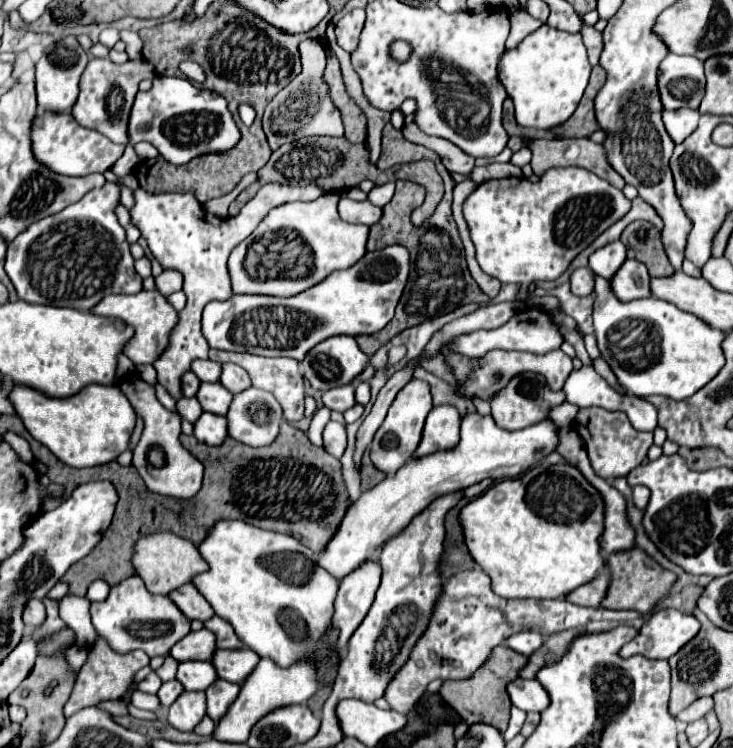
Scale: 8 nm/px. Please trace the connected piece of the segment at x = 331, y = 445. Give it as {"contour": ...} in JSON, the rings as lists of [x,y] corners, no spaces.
{"contour":[[[329,422],[325,426],[325,432],[323,432],[323,440],[325,440],[325,450],[335,456],[335,458],[341,458],[345,448],[347,448],[347,434],[345,434],[345,424],[339,424],[339,422]]]}

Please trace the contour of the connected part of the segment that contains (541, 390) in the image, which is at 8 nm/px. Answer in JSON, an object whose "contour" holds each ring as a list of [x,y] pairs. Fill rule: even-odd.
{"contour":[[[521,374],[519,378],[513,378],[507,384],[507,390],[501,390],[493,398],[491,410],[493,410],[493,420],[497,422],[497,426],[501,426],[505,430],[521,430],[521,428],[547,420],[549,410],[555,406],[561,406],[563,402],[565,402],[563,390],[559,390],[559,392],[549,390],[547,382],[543,382],[543,378],[539,378],[537,374]]]}

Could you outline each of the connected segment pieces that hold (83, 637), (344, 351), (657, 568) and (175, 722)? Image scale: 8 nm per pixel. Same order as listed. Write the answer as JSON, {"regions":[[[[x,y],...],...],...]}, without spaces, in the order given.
{"regions":[[[[63,596],[59,600],[59,616],[67,626],[77,632],[79,646],[91,646],[97,640],[97,632],[89,620],[89,600],[81,596]]],[[[333,336],[333,338],[323,340],[319,346],[315,346],[311,350],[311,354],[307,354],[307,358],[301,362],[301,366],[305,372],[303,376],[309,380],[309,384],[315,390],[327,392],[331,388],[351,384],[367,368],[369,360],[371,360],[371,356],[359,348],[359,344],[353,336]]],[[[633,548],[633,550],[627,550],[627,552],[613,554],[607,560],[607,566],[611,570],[611,590],[607,592],[603,606],[611,608],[611,610],[635,610],[635,612],[647,614],[665,596],[671,594],[671,588],[677,582],[677,576],[671,570],[665,570],[659,562],[655,562],[641,548]]],[[[183,692],[169,706],[169,724],[181,732],[193,732],[193,728],[205,718],[207,700],[205,692]]]]}

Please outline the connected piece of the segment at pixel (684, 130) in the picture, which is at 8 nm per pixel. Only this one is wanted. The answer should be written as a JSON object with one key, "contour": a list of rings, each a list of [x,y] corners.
{"contour":[[[683,108],[683,110],[665,110],[663,112],[663,122],[667,126],[667,132],[671,134],[673,142],[679,144],[683,142],[683,138],[687,138],[699,124],[699,112],[691,110],[691,108]]]}

